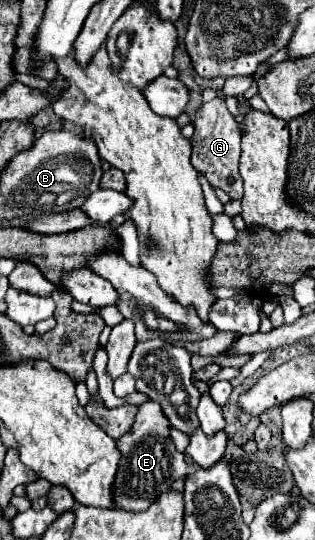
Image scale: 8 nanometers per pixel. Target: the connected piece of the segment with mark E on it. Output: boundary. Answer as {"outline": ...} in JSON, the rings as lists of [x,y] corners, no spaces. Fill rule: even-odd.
{"outline":[[[146,401],[138,405],[136,421],[126,435],[118,439],[118,451],[122,453],[118,475],[114,481],[114,501],[118,509],[126,511],[144,511],[154,499],[168,491],[170,485],[188,473],[184,455],[176,451],[170,439],[170,423],[156,401]]]}

